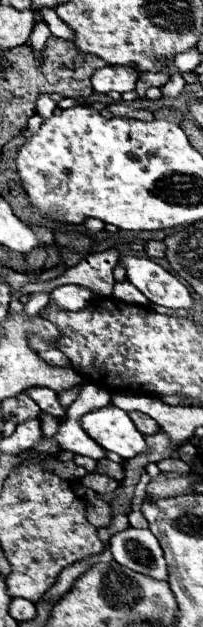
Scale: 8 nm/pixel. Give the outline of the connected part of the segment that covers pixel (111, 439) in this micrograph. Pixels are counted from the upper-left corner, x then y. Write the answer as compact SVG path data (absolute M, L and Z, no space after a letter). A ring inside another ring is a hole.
M112 404L92 410L82 418L82 428L102 448L116 452L122 458L132 458L146 452L144 434L134 426L130 416Z

